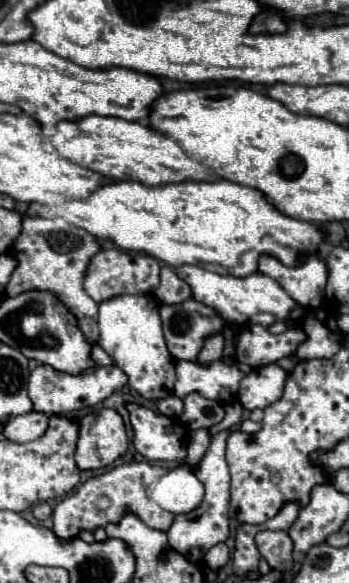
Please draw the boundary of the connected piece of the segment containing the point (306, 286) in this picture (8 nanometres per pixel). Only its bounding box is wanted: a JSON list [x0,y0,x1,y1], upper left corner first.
[258,255,328,307]

